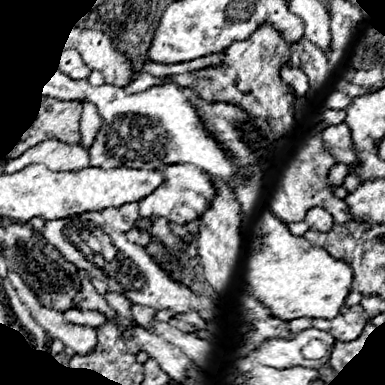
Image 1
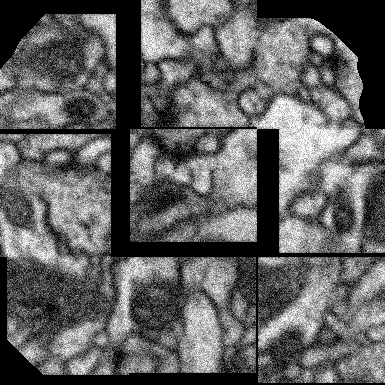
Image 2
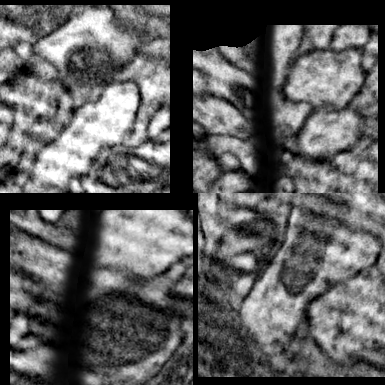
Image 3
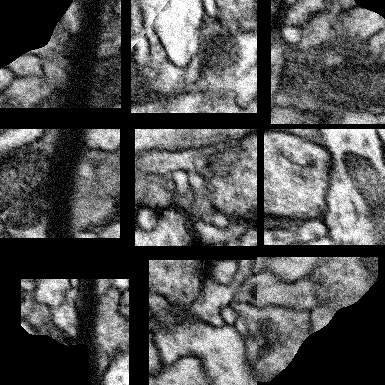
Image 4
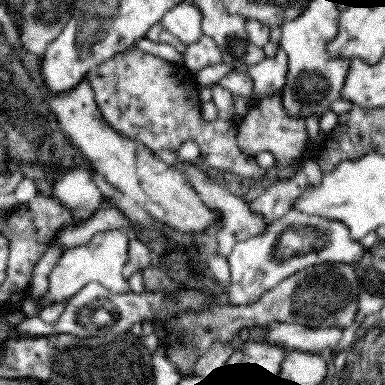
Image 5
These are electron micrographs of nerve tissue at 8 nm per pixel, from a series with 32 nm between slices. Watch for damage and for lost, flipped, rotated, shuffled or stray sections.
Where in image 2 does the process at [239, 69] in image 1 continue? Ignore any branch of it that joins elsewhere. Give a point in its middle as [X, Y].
[84, 209]

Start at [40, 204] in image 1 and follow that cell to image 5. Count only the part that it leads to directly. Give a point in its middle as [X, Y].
[102, 261]

